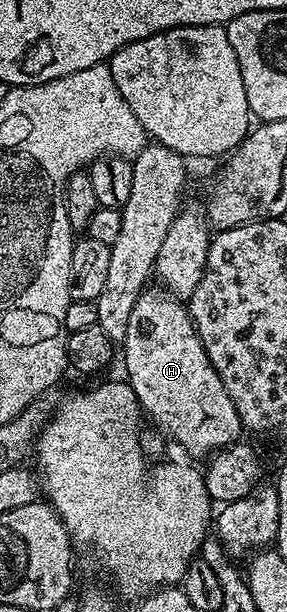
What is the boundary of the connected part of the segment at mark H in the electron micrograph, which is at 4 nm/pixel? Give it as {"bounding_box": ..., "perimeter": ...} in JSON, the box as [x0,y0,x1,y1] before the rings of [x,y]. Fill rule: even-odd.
{"bounding_box":[122,289,241,459],"perimeter":[[[145,289],[138,296],[138,304],[134,304],[134,312],[130,312],[130,328],[126,328],[122,343],[124,370],[128,373],[126,381],[140,401],[141,411],[152,417],[153,424],[166,437],[173,438],[186,453],[207,459],[217,450],[241,441],[240,417],[234,408],[234,400],[230,400],[230,392],[226,392],[226,384],[222,384],[214,364],[210,364],[210,356],[206,356],[206,348],[194,328],[187,305],[167,292],[152,289]]]}

